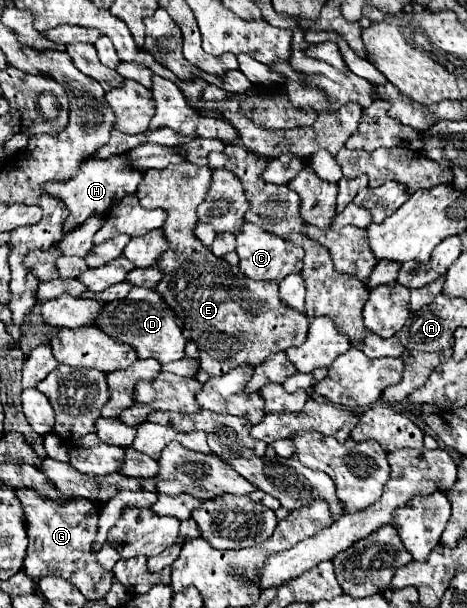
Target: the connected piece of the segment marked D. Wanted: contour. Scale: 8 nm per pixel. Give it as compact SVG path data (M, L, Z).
M135 287L125 299L107 303L95 325L99 325L99 329L103 329L113 339L121 339L123 343L135 347L139 359L153 357L159 363L171 363L185 357L187 339L183 337L183 329L179 327L175 313L167 307L163 297L155 289Z

